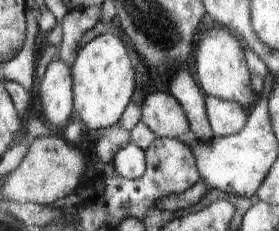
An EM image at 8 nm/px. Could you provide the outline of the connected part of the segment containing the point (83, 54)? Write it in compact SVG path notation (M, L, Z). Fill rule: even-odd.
M111 33L100 34L79 48L71 78L73 110L87 130L101 130L119 123L136 89L136 74L129 52L123 41Z

